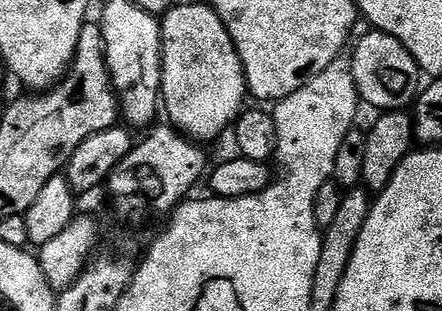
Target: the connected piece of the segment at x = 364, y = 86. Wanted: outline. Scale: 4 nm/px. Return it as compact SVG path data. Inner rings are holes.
M373 30L367 33L355 46L354 57L349 57L348 60L350 77L354 80L354 89L358 92L359 101L365 107L367 104L370 108L378 108L379 113L405 109L411 103L412 93L415 91L414 80L410 75L416 72L416 65L402 45L390 36Z

